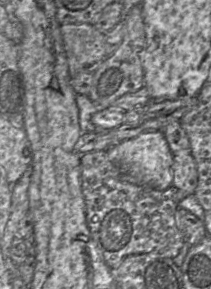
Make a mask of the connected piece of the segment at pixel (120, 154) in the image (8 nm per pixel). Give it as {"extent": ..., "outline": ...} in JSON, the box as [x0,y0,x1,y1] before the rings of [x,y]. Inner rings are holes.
{"extent":[106,130,174,191],"outline":[[[161,130],[141,133],[110,147],[106,151],[109,160],[117,165],[132,183],[162,191],[172,186],[174,154]]]}

